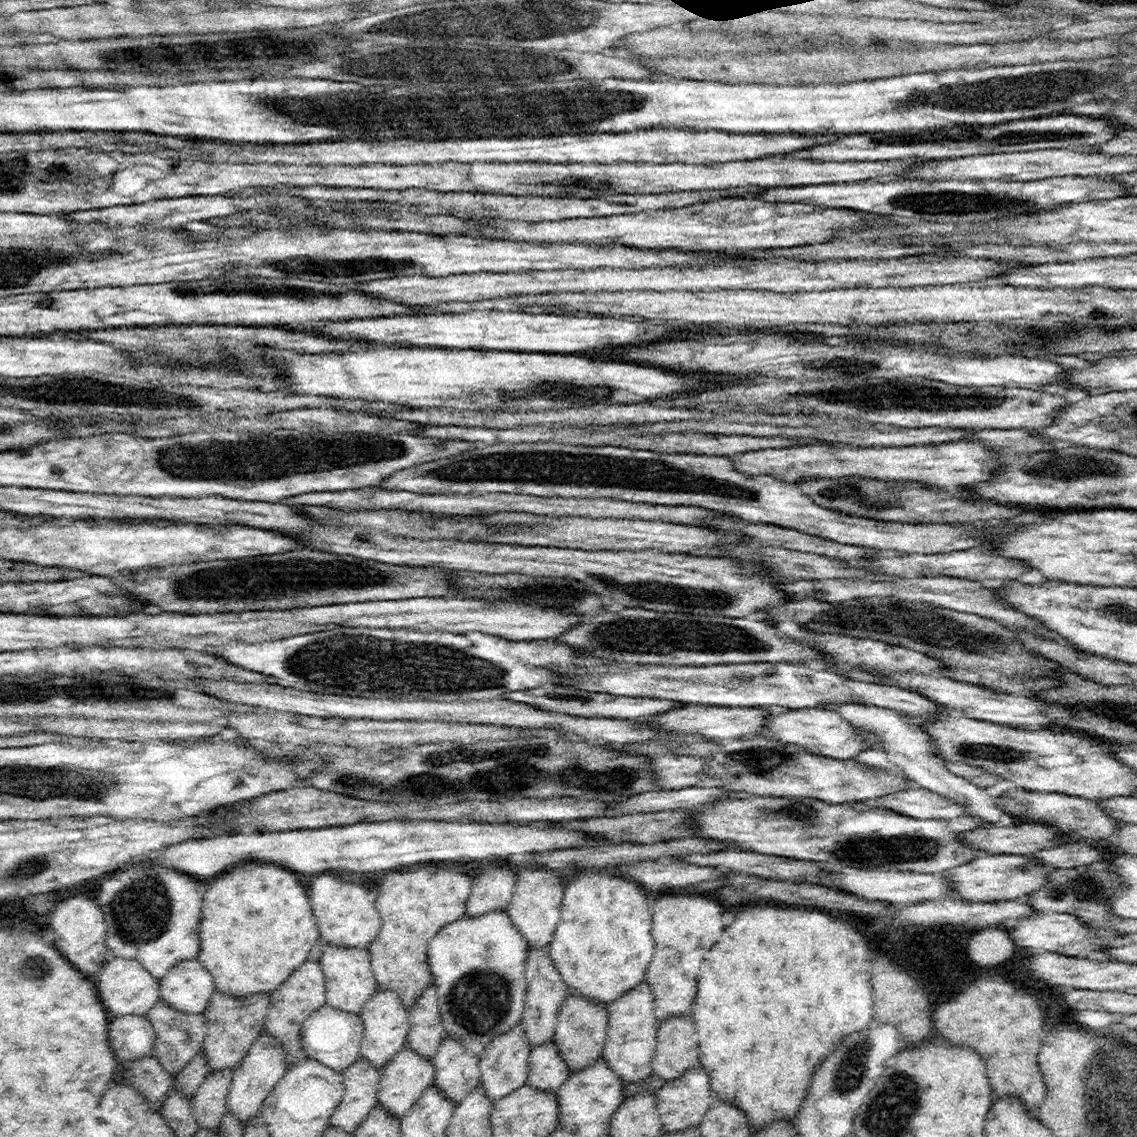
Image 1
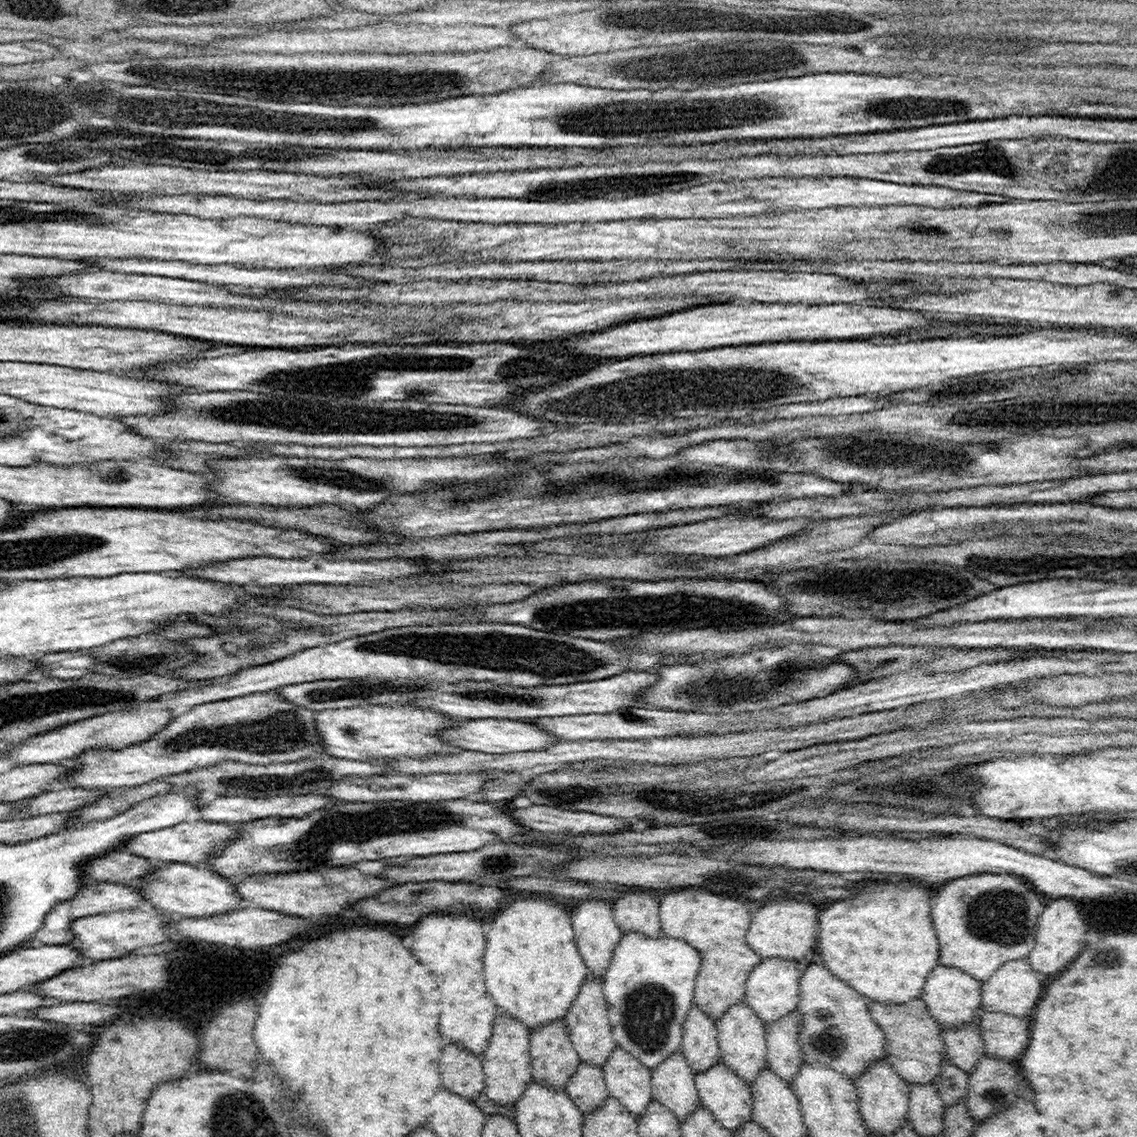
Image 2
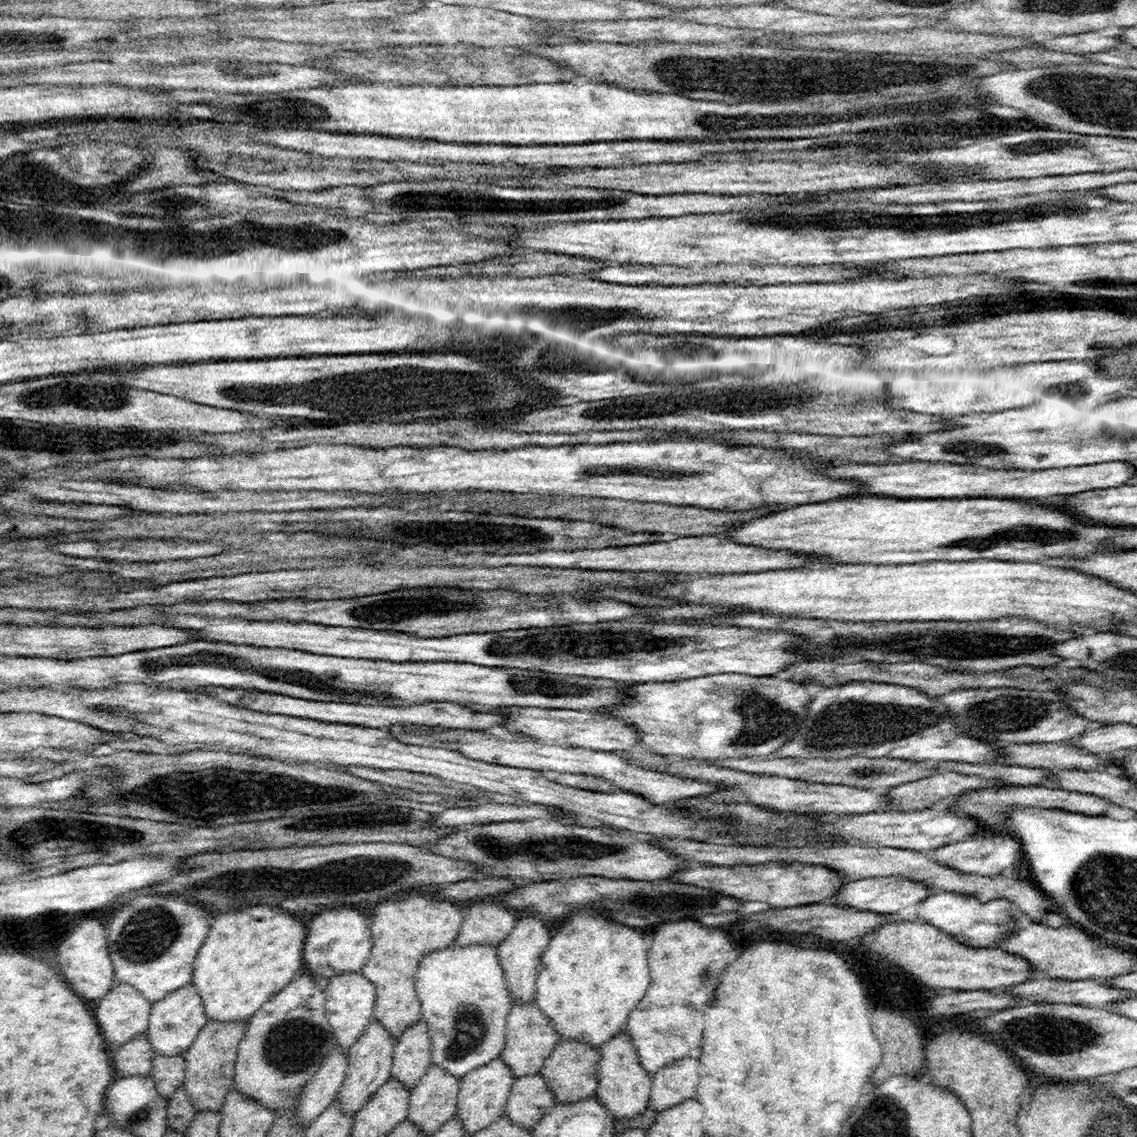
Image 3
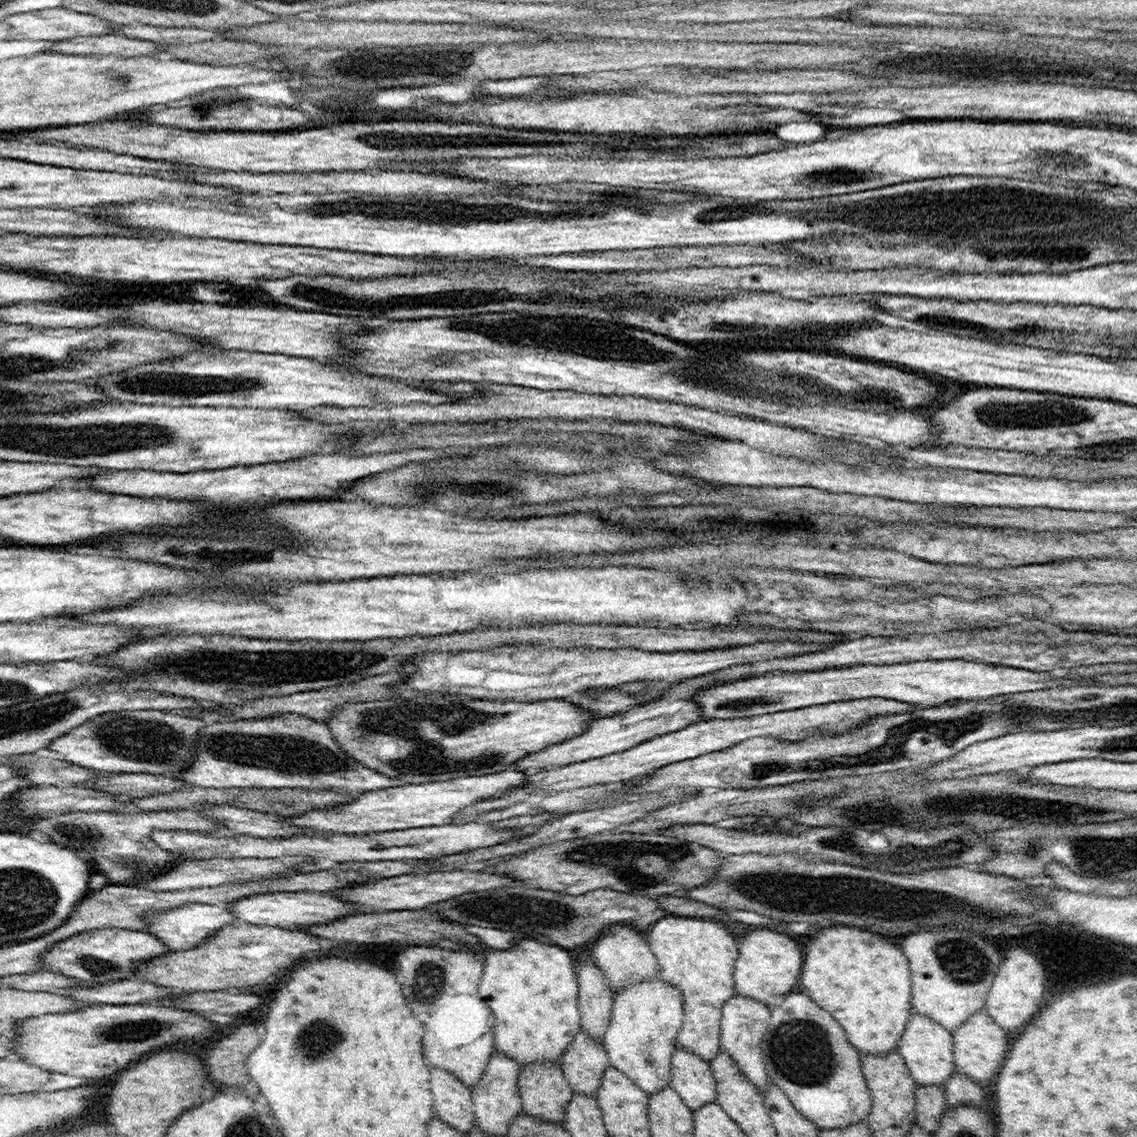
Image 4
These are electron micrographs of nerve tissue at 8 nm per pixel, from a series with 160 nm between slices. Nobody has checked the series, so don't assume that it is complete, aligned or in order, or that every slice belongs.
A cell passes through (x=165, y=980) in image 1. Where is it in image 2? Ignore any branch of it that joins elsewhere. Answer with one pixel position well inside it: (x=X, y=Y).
(x=954, y=997)

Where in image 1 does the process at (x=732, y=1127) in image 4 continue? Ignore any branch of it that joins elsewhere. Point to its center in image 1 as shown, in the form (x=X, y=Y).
(x=401, y=1079)

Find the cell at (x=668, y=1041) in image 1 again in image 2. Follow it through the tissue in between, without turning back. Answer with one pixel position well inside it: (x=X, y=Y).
(x=461, y=1072)

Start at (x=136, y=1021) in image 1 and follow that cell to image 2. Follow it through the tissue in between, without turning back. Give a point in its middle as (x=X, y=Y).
(x=1006, y=1036)

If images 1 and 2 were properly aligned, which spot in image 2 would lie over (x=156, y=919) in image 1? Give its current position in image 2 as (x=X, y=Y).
(x=987, y=909)

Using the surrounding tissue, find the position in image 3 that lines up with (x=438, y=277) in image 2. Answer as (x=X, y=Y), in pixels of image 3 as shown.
(x=703, y=267)

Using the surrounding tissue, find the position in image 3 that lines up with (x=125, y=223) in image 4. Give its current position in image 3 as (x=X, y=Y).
(x=1055, y=232)

